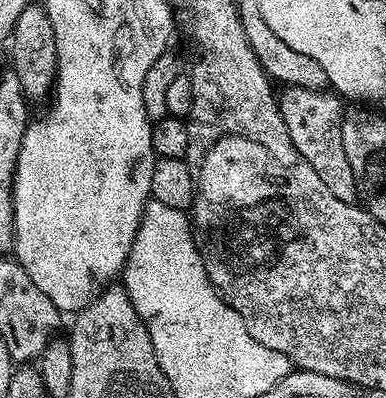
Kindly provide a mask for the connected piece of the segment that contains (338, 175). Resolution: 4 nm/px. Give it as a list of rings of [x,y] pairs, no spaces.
[[[286,86],[284,90],[279,95],[279,106],[283,125],[287,125],[287,133],[291,137],[291,145],[295,145],[303,161],[307,161],[307,165],[311,165],[311,169],[319,173],[319,181],[323,181],[325,191],[331,193],[333,199],[344,203],[357,203],[355,177],[343,149],[342,100],[328,90],[316,91],[294,86]]]

